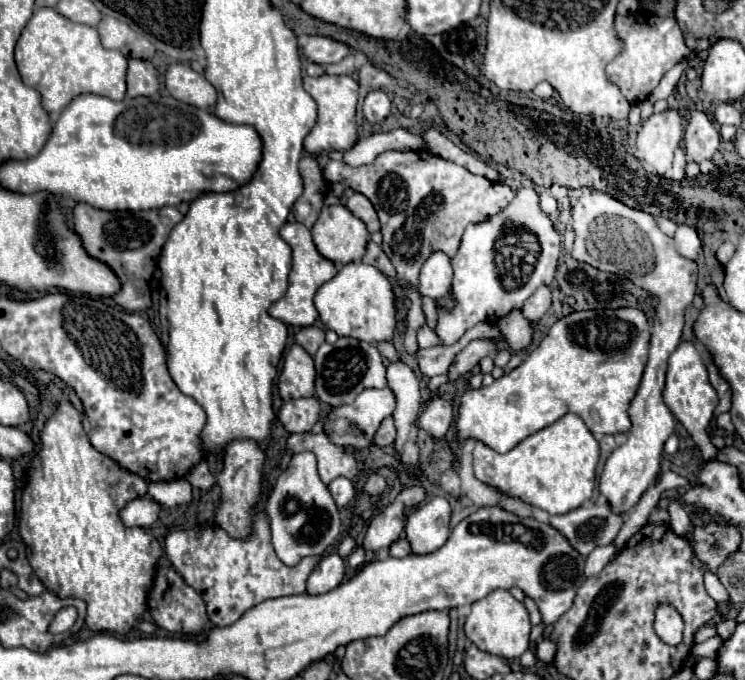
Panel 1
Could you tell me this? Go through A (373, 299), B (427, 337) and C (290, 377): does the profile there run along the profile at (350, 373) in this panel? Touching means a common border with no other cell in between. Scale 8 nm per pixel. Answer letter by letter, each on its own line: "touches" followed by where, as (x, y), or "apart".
A: touches (358, 339)
B: apart
C: touches (315, 375)

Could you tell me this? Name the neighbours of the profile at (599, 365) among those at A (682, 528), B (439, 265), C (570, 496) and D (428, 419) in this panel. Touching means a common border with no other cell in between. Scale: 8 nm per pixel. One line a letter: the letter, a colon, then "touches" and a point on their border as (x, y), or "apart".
A: apart
B: apart
C: touches (539, 430)
D: touches (455, 415)

